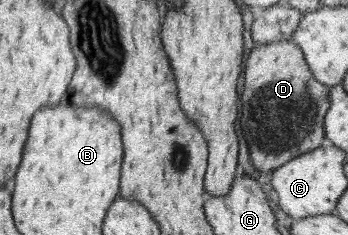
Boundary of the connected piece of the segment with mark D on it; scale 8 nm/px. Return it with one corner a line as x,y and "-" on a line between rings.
293,40
257,45
245,61
239,125
247,139
251,163
260,172
273,172
293,158
318,149
324,140
324,117
329,110
330,88
315,80
301,48

